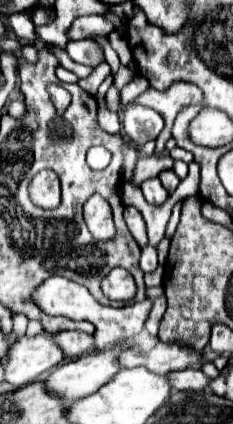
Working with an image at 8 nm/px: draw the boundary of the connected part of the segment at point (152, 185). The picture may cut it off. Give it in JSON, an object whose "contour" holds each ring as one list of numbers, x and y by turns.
{"contour":[[151,178,151,180,145,180,141,184,141,190,143,190,143,196,149,204,153,206,161,206,167,198,169,198,169,192,161,186,161,182,157,178]]}

